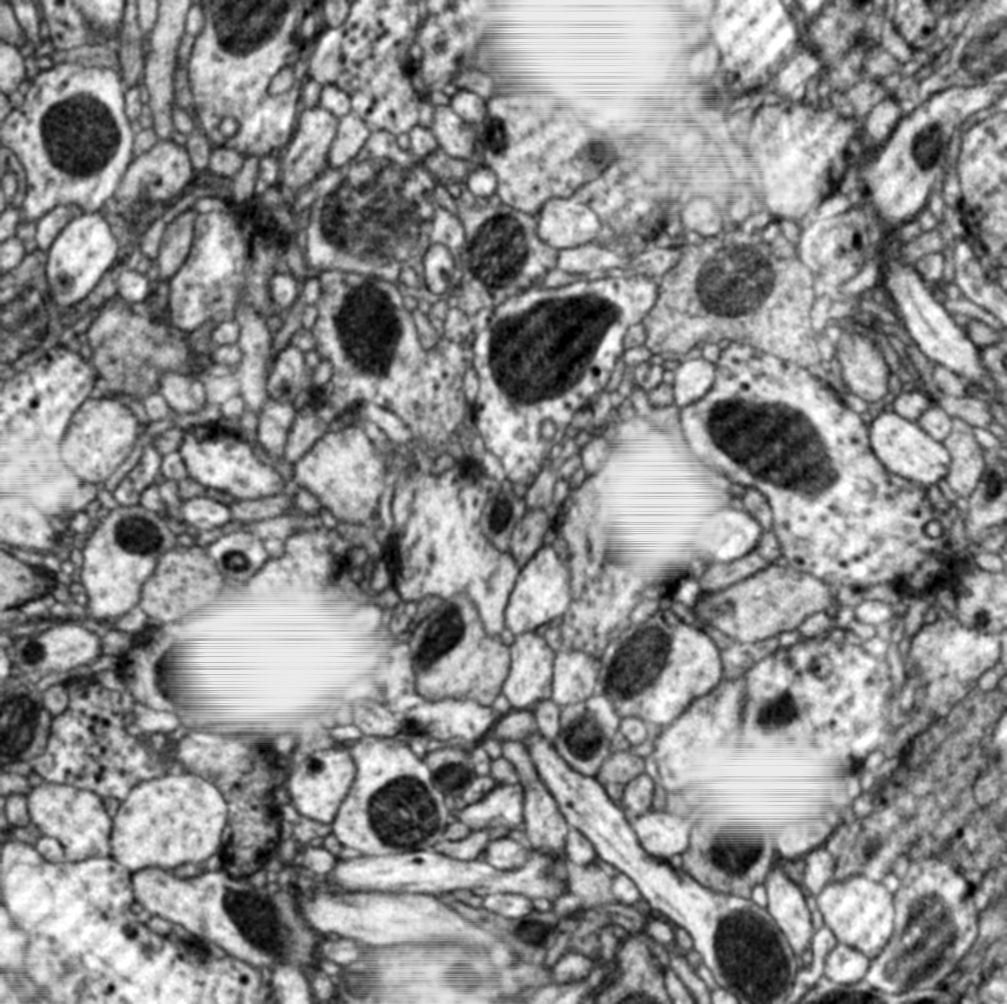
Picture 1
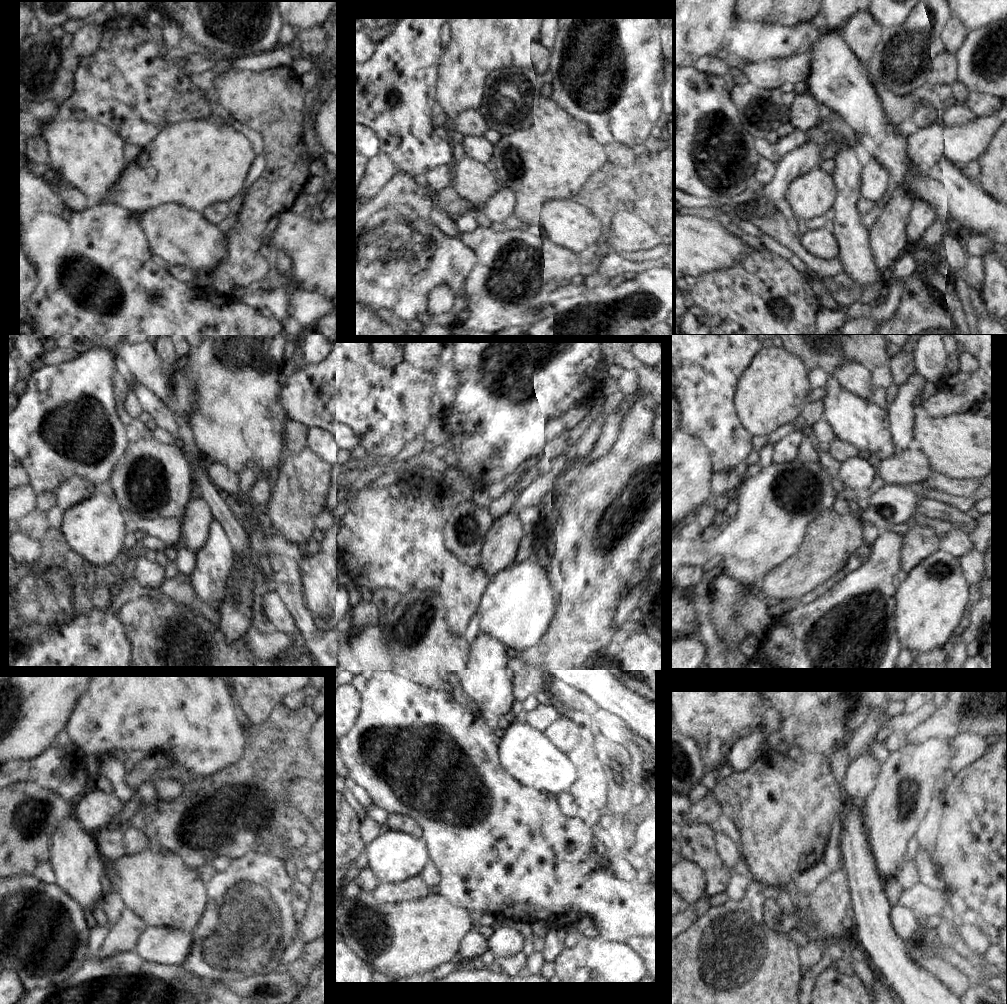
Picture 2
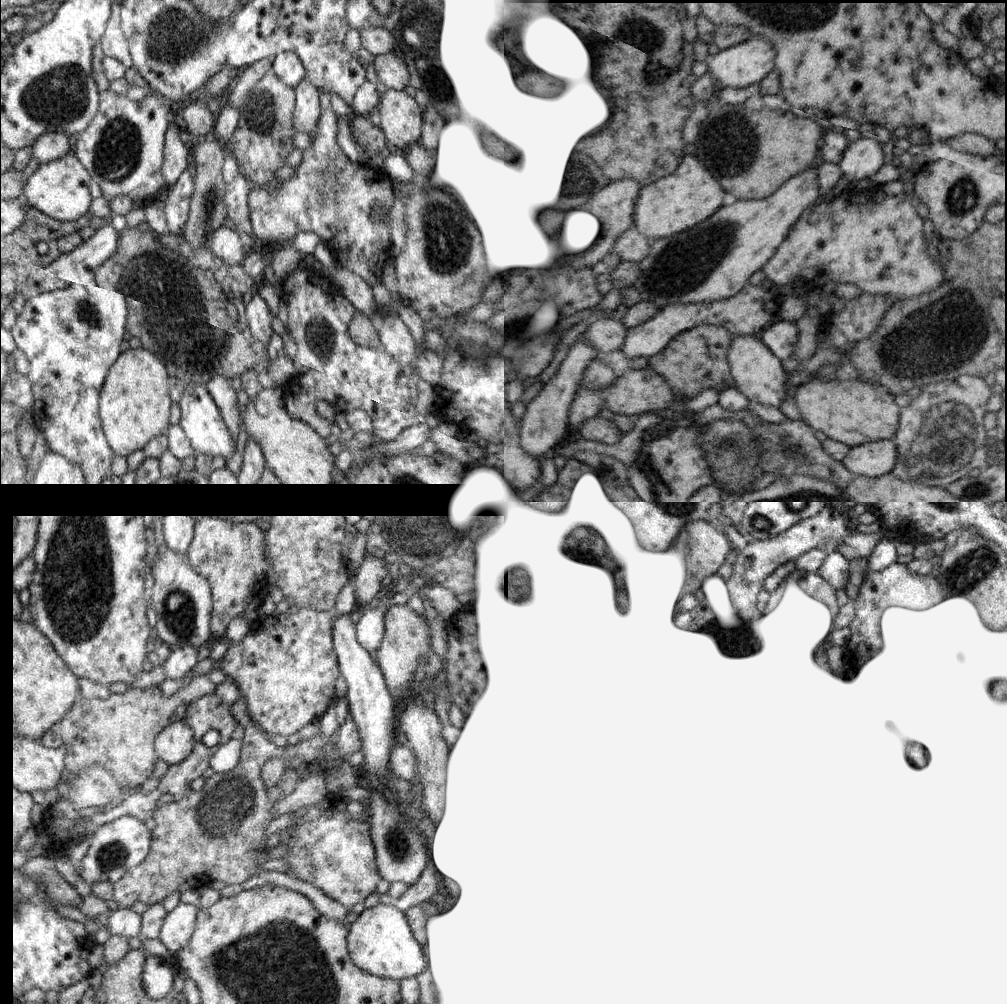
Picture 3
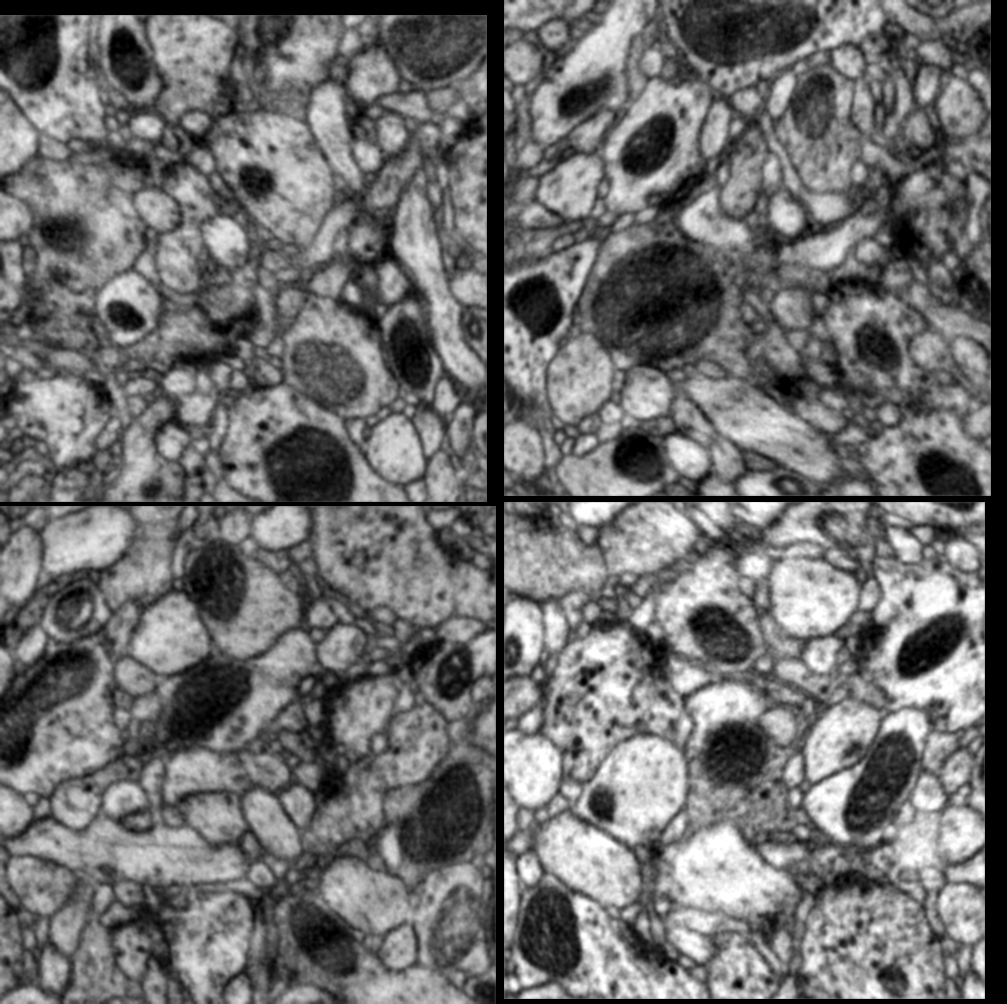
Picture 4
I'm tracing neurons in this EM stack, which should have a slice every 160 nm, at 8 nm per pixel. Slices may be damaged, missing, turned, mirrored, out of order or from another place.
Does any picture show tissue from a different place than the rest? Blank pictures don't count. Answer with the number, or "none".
none

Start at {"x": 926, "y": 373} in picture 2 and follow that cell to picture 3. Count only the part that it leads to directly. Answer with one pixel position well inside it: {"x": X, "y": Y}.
{"x": 259, "y": 319}

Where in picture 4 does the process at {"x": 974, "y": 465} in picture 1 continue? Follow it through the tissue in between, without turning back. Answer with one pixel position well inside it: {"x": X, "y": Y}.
{"x": 443, "y": 494}

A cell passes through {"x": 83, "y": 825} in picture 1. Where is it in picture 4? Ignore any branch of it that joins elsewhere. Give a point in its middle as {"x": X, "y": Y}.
{"x": 532, "y": 770}

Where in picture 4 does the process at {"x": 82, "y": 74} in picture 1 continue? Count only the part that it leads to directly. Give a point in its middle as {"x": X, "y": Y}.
{"x": 588, "y": 81}

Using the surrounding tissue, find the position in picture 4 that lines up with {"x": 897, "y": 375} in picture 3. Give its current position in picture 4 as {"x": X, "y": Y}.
{"x": 404, "y": 859}

